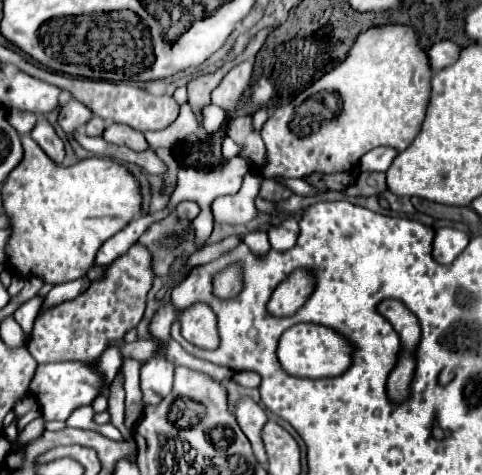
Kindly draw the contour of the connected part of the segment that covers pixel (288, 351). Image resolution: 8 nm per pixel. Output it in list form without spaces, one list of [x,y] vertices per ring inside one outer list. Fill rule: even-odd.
[[[296,324],[288,328],[278,344],[278,360],[282,368],[294,376],[304,378],[328,378],[344,374],[352,364],[352,344],[346,336],[324,328],[320,324]]]

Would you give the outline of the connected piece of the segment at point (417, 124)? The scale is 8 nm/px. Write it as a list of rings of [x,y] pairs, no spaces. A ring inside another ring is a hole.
[[[376,26],[362,32],[350,52],[338,68],[316,80],[310,88],[298,94],[288,106],[276,108],[270,120],[262,126],[262,140],[266,144],[266,166],[262,168],[264,178],[304,178],[312,172],[332,174],[342,170],[354,170],[362,154],[376,146],[392,146],[398,152],[406,150],[422,128],[424,112],[430,96],[432,70],[426,52],[418,46],[414,28],[410,26]]]

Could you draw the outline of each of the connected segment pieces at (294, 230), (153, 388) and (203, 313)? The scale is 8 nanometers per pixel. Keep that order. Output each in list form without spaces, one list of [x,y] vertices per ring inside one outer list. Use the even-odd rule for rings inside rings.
[[[290,216],[282,220],[278,226],[272,226],[268,230],[268,240],[274,250],[280,250],[280,252],[290,250],[298,240],[298,220]]]
[[[156,356],[140,368],[140,388],[144,404],[158,404],[172,390],[174,366],[166,358]]]
[[[194,304],[180,314],[182,336],[204,350],[214,350],[220,342],[216,320],[212,320],[212,310],[206,304]]]

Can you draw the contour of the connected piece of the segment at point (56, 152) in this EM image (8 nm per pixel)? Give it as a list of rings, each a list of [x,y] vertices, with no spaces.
[[[40,118],[36,128],[30,132],[30,136],[34,138],[34,142],[56,162],[56,164],[62,164],[64,160],[64,142],[58,138],[58,134],[54,132],[54,128],[44,120]]]

